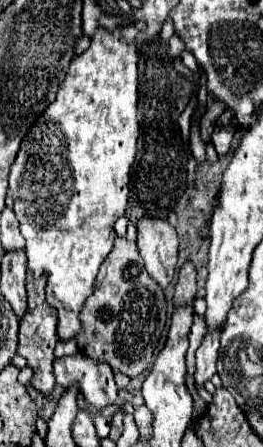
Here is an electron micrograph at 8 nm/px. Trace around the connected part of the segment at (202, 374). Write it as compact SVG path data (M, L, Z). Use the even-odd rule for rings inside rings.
M219 332L215 334L207 334L197 350L197 360L195 360L195 384L199 388L203 388L211 376L217 372L215 364L217 364L217 350L219 350Z

